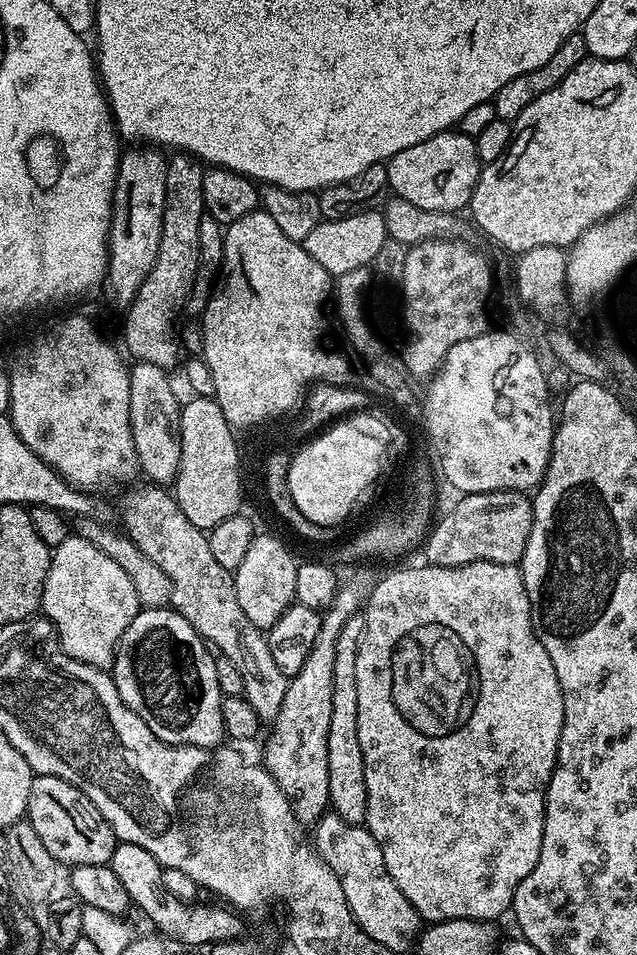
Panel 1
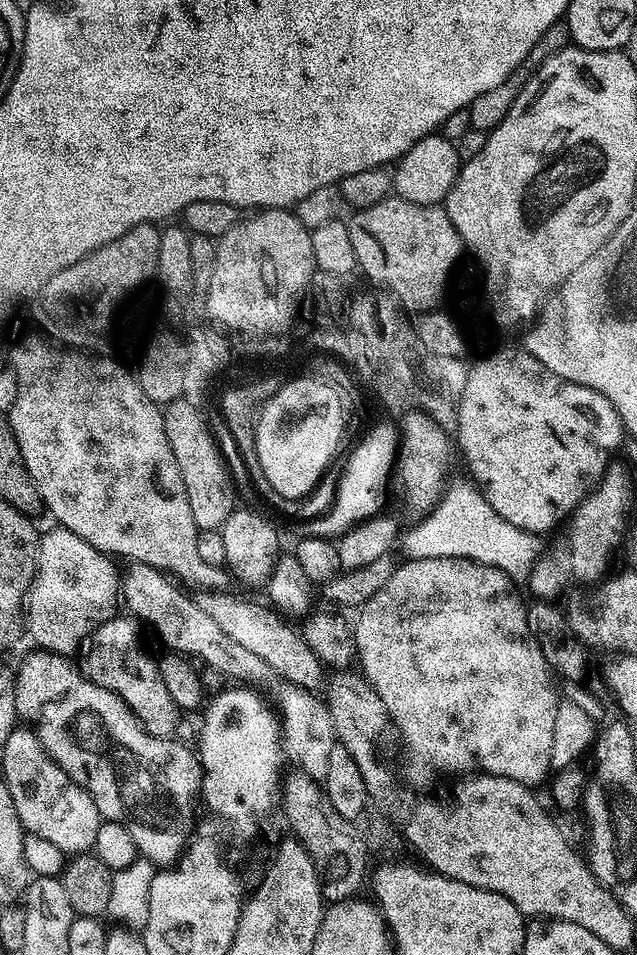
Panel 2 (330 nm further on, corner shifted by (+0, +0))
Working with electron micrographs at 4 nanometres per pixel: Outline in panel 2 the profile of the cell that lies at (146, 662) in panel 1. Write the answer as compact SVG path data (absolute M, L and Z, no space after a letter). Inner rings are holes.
M127 615L119 616L104 621L92 633L87 645L88 657L82 663L82 671L95 684L101 684L106 690L118 694L151 736L171 737L180 720L181 709L176 707L174 698L170 698L162 683L157 657L152 657L140 645L141 625Z

